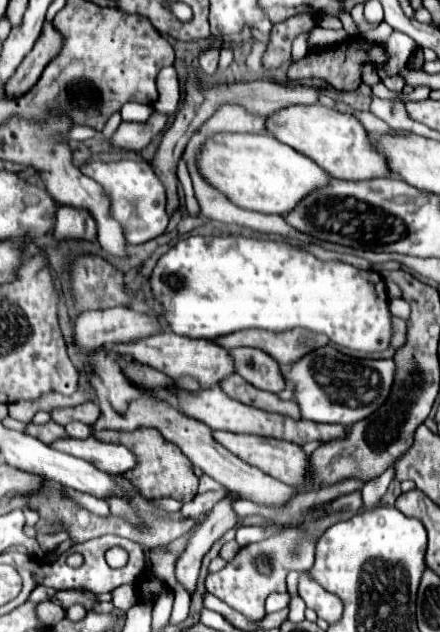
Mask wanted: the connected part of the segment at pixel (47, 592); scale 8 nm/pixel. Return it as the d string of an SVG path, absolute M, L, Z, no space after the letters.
M37 586L31 593L30 599L34 602L40 602L43 600L51 599L57 591L53 588L45 586Z

